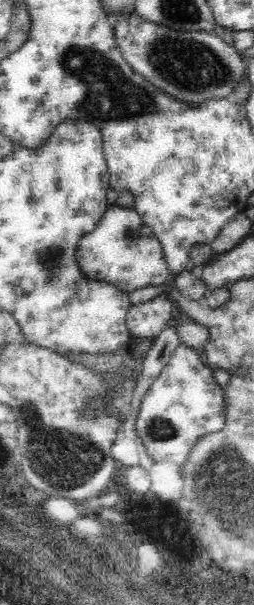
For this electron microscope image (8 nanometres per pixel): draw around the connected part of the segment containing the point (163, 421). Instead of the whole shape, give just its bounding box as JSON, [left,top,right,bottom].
[136,342,228,465]

